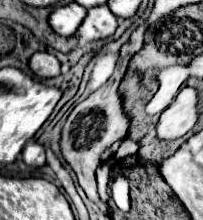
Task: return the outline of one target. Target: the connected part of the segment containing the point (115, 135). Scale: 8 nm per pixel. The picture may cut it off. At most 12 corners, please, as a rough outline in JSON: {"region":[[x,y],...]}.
{"region":[[129,38],[113,76],[79,102],[61,154],[91,202],[103,158],[136,155],[119,82],[139,42]]}

